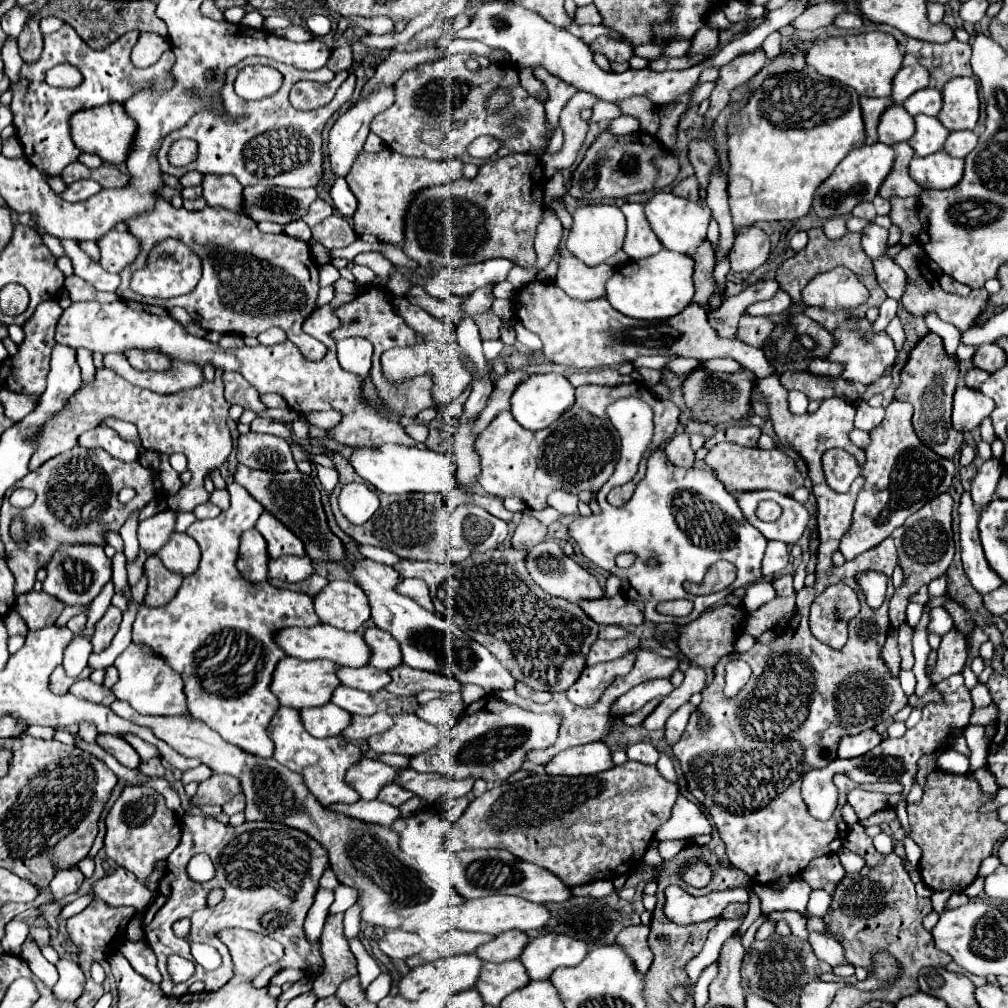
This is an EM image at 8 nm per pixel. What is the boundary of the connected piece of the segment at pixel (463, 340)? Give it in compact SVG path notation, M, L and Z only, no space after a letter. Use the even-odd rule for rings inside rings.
M464 317L460 321L460 325L456 327L456 333L458 333L458 343L460 347L470 355L470 361L476 365L478 373L480 375L488 375L488 369L486 369L486 359L482 355L482 341L480 341L480 335L478 335L478 327L476 323L472 321L472 317Z

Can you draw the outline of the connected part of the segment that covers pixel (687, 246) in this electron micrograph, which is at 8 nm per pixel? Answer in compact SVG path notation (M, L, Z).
M701 187L699 196L702 198L700 201L688 201L688 199L676 197L674 193L660 191L650 201L646 201L648 221L666 249L694 255L696 249L700 247L700 243L706 241L706 231L708 231L708 223L712 219L712 211L705 201L706 192L702 191Z

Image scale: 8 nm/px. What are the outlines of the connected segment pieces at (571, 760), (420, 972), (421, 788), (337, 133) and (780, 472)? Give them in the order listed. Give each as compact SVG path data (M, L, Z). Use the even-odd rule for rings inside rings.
M596 741L584 747L572 747L568 751L562 751L560 755L556 755L556 759L552 759L552 763L546 763L546 773L578 777L596 775L612 767L614 763L610 749L602 741Z
M475 951L438 959L404 975L400 981L400 995L408 1001L416 1001L424 991L444 997L452 997L460 991L474 991L480 969L482 961L476 957Z
M414 769L400 771L394 781L400 787L418 795L420 799L426 799L428 803L434 803L442 797L450 797L450 799L464 797L470 793L470 789L474 785L474 779L450 781L450 779L444 779L442 775L426 775L426 773L418 773Z
M388 85L388 87L378 87L374 89L370 95L366 95L364 99L360 99L354 107L350 107L344 115L338 117L338 121L334 123L334 127L330 129L330 139L328 139L328 155L330 155L330 163L332 163L332 171L338 175L338 177L344 177L354 159L358 157L358 151L362 151L364 143L366 143L366 137L370 133L370 121L386 111L390 105L394 103L394 85Z
M720 443L714 445L706 455L706 465L710 471L720 479L720 483L732 493L746 493L746 491L760 491L760 489L772 489L784 495L792 495L798 487L804 485L804 475L798 471L792 457L788 457L782 449L774 447L770 451L760 447L742 447L736 443Z

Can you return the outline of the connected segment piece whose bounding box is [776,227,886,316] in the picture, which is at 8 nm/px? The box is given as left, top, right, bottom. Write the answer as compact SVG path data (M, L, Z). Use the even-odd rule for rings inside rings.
M820 227L808 229L808 245L806 245L800 253L796 253L792 259L788 259L788 261L782 263L782 267L780 267L778 273L776 273L776 279L778 279L780 287L790 295L792 303L796 305L796 303L800 303L800 291L802 291L818 273L824 273L824 271L828 271L828 269L832 269L832 267L836 267L836 265L846 265L846 267L850 267L850 269L858 275L858 279L866 285L866 289L870 291L868 303L864 303L864 307L855 309L855 316L864 316L868 307L880 307L880 305L882 305L882 301L886 299L886 295L884 295L884 291L880 289L880 285L878 285L878 281L876 281L872 261L864 255L864 251L860 251L860 233L848 233L848 235L844 235L844 237L838 239L838 241L830 241L830 239L822 233Z

